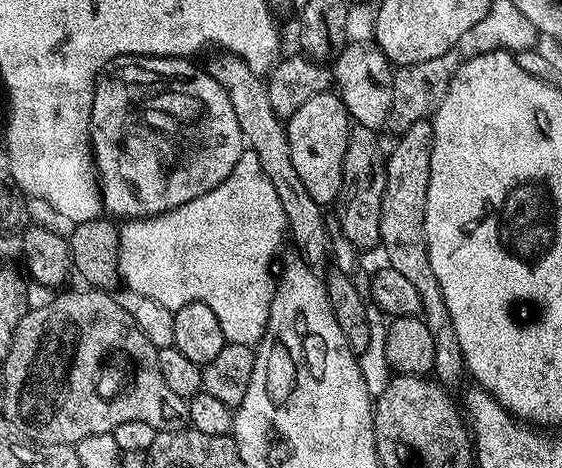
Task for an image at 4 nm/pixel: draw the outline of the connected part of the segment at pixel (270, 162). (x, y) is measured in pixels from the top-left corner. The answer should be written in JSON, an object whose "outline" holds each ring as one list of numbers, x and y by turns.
{"outline":[[227,52,213,53,213,58,206,63,208,74,230,96,230,104,234,108,234,116,238,116,238,124,244,133,247,149,258,156,262,169,270,178,270,183,278,192,278,200,282,200,284,215,288,221,287,233,296,244,301,259,313,268,328,258,328,230,324,227,324,214,321,203,306,192,306,184,302,184,298,171,294,168,294,160,290,160,290,144,285,123,274,112,270,104,268,88,263,77,248,67,247,62]]}

